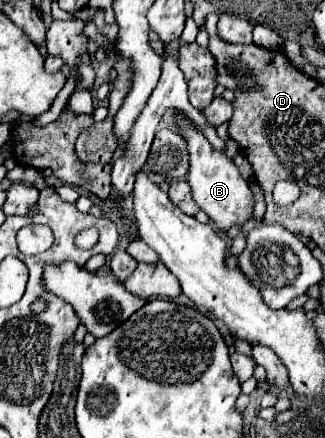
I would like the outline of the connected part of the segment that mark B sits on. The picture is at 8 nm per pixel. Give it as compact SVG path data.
M180 121L180 127L188 141L188 151L190 151L188 183L192 187L192 195L198 207L214 221L214 225L220 231L228 231L234 225L244 225L246 221L250 221L254 217L254 197L248 183L242 179L238 167L224 153L218 153L208 143L208 139L202 133L194 131L188 123Z

